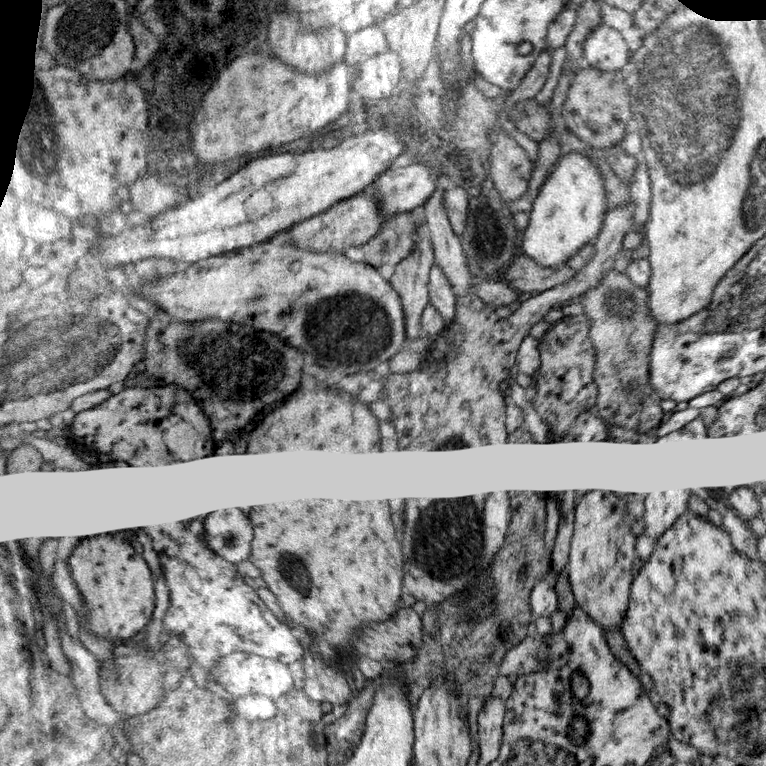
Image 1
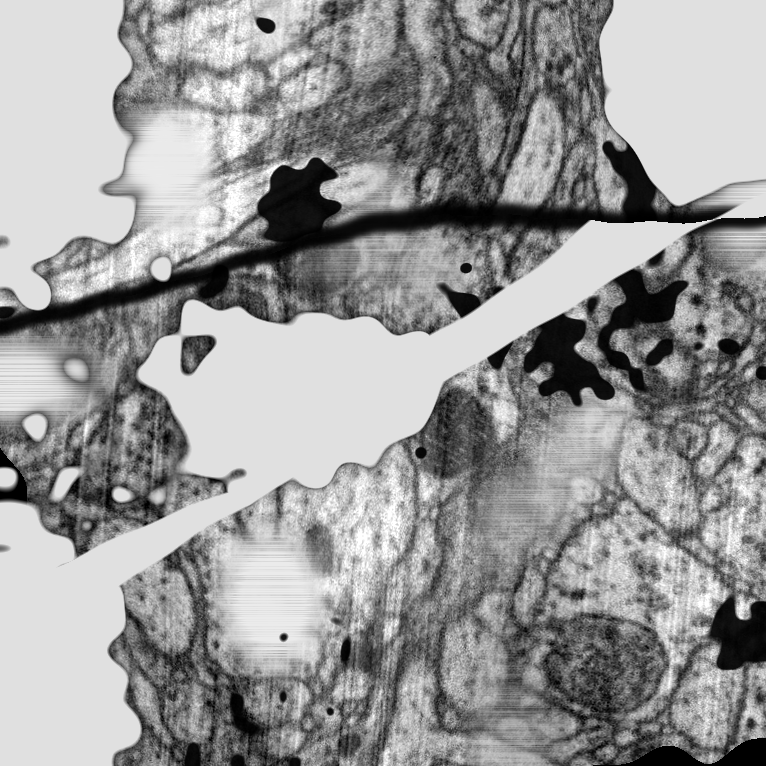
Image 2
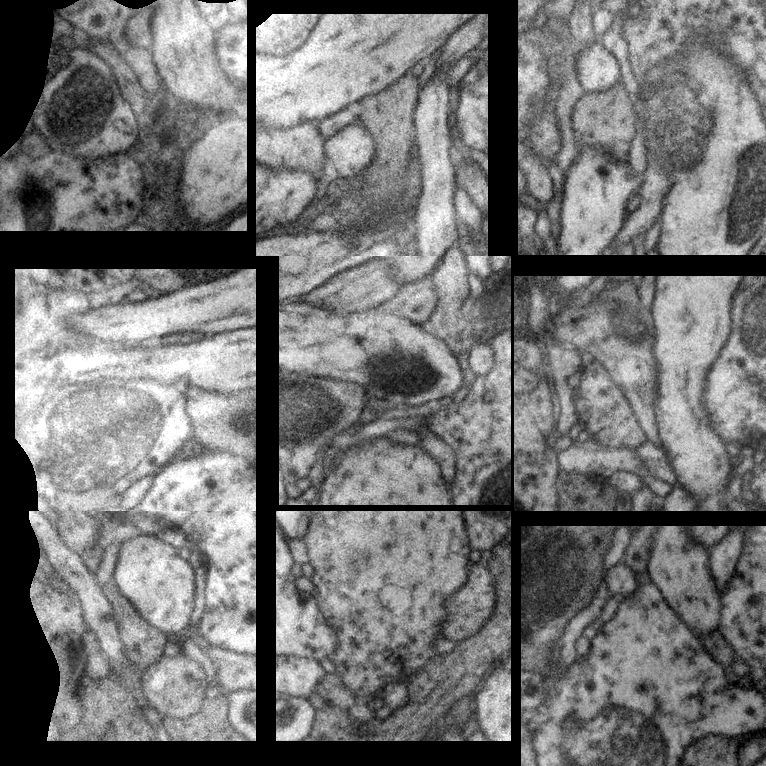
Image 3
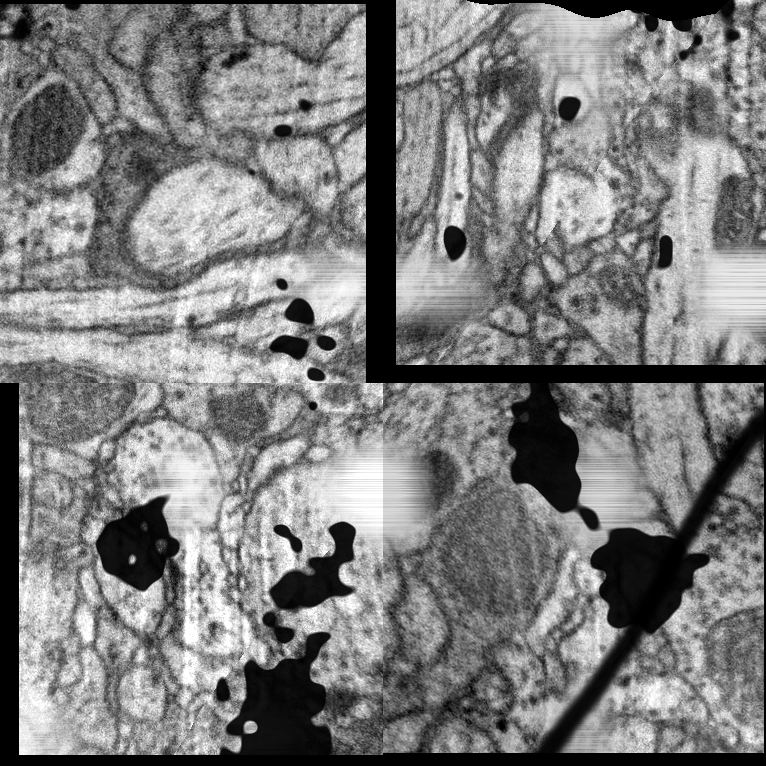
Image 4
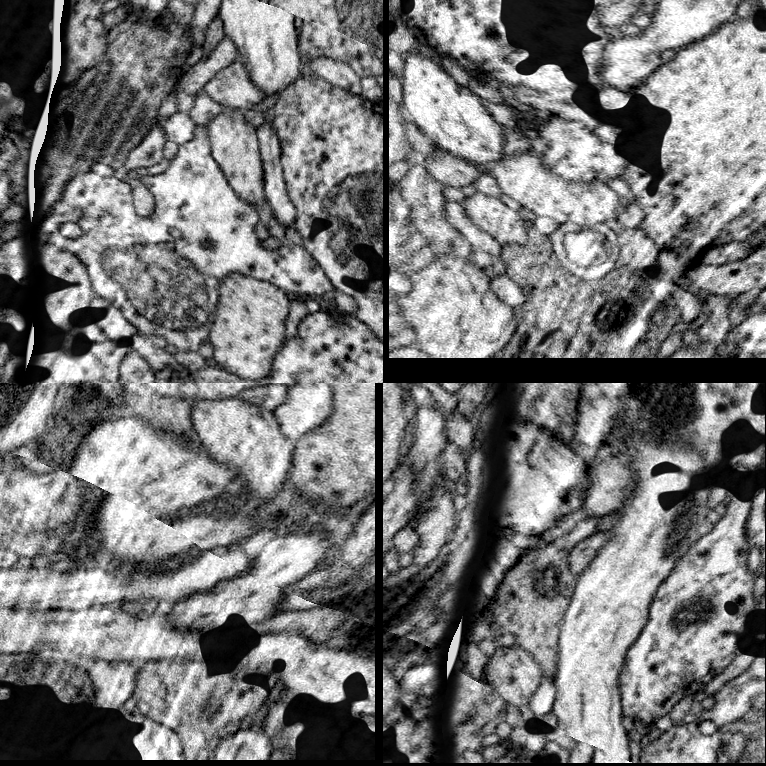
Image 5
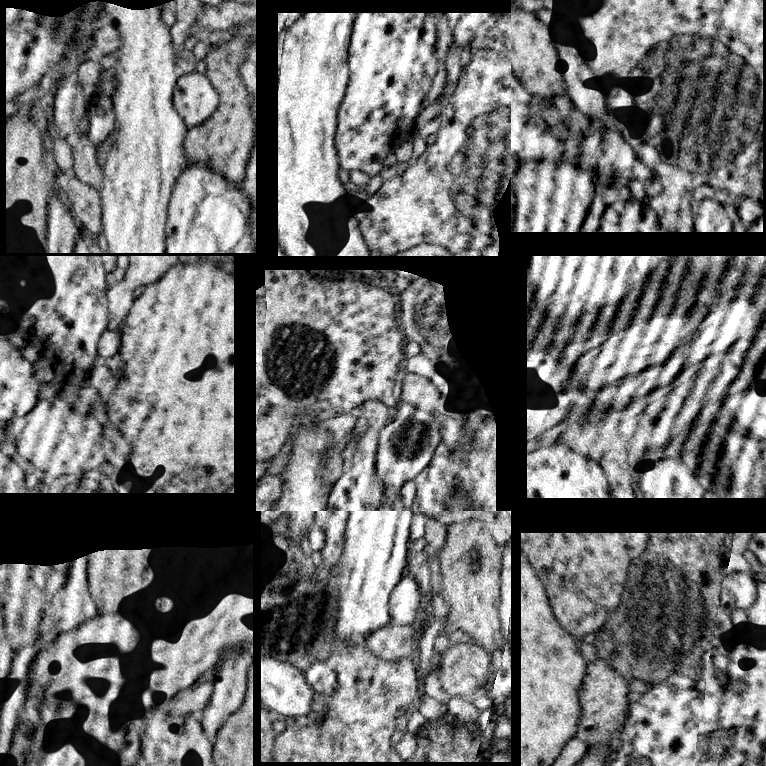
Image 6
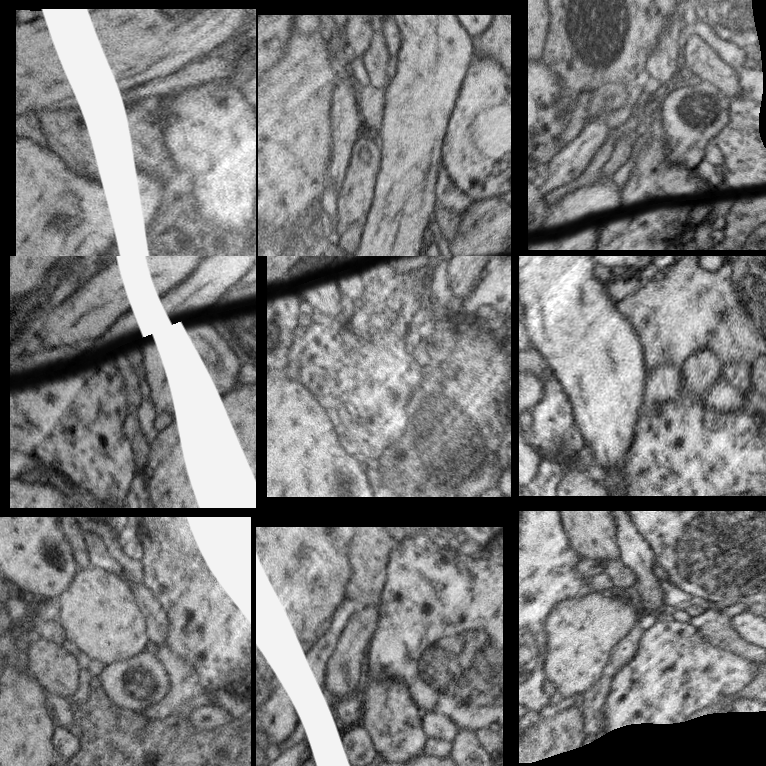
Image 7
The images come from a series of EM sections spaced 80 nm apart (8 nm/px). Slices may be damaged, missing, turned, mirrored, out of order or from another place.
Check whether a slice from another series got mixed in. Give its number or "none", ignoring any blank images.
none

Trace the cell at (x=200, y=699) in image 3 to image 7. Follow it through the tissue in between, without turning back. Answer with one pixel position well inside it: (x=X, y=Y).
(x=57, y=668)

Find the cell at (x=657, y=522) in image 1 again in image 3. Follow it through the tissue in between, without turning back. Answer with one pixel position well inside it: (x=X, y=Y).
(x=725, y=555)

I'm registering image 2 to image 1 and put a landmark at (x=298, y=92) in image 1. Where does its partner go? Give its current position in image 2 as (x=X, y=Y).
(x=222, y=123)

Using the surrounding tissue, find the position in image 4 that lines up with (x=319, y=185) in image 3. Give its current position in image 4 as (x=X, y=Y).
(x=324, y=193)

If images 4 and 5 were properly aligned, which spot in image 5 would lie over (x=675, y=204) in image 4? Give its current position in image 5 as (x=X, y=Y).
(x=627, y=506)

